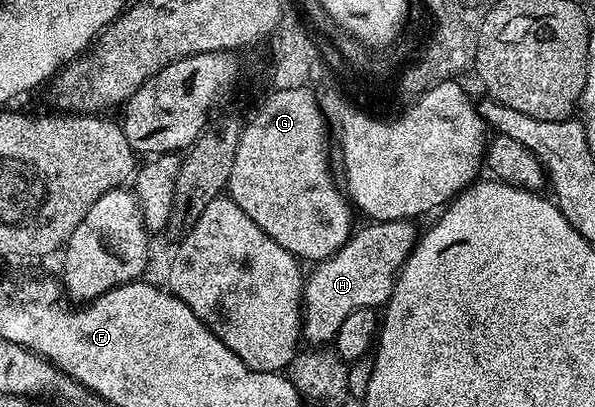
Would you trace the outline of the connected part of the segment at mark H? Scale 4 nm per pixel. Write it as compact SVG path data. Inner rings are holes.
M407 219L398 221L375 221L365 222L365 227L353 230L349 239L344 242L342 249L338 249L328 259L321 259L315 264L312 272L307 272L304 279L304 293L302 296L302 335L312 345L328 345L335 340L342 321L354 309L363 307L383 308L388 298L392 295L392 287L400 273L400 266L408 259L413 247L416 246L418 238L418 227L416 223Z

